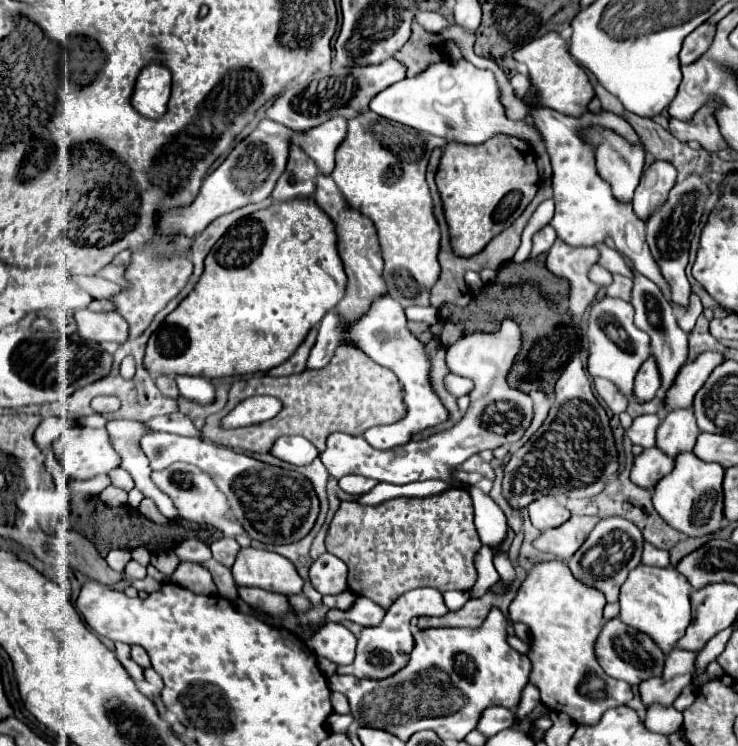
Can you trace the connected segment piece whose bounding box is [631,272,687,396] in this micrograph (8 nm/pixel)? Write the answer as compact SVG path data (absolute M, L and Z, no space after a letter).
M635 272L635 286L633 286L631 304L635 308L635 324L637 324L637 328L647 332L649 338L651 338L651 356L655 358L657 368L659 368L659 376L661 376L659 394L663 396L671 388L679 368L687 360L687 334L677 326L673 308L667 302L667 298L661 296L661 290L651 280L647 280L645 276L641 276L637 272Z

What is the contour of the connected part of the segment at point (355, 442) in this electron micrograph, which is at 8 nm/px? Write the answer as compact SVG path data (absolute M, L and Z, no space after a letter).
M505 318L497 332L473 332L463 336L447 350L449 370L453 374L471 378L475 384L475 388L471 390L471 406L459 424L431 438L411 440L391 450L375 450L367 444L363 436L335 432L327 438L325 452L319 454L321 462L327 466L329 474L337 480L347 474L363 474L389 484L409 484L433 478L433 480L445 480L455 488L457 486L467 488L467 484L451 478L451 470L457 468L471 454L477 454L481 450L495 450L503 444L513 444L521 440L521 436L525 434L525 430L533 420L531 396L507 384L507 374L519 350L521 350L521 330L513 318Z

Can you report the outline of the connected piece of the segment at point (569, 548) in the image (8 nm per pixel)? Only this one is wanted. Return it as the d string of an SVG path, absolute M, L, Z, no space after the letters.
M571 516L559 528L543 532L535 540L535 546L543 552L555 554L561 560L569 560L585 542L585 538L589 536L597 522L599 522L597 516Z

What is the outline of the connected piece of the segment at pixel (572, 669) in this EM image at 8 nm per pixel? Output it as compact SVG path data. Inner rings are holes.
M559 560L537 564L527 574L527 578L517 590L515 600L509 606L511 622L523 622L531 628L533 640L529 658L533 670L529 680L537 684L537 688L541 690L541 702L553 712L567 712L577 724L587 724L587 726L597 724L597 720L603 716L605 710L627 704L633 698L633 688L623 680L607 676L595 660L595 642L603 624L603 608L605 608L605 596L599 590L589 588L579 580L575 580L567 564Z

